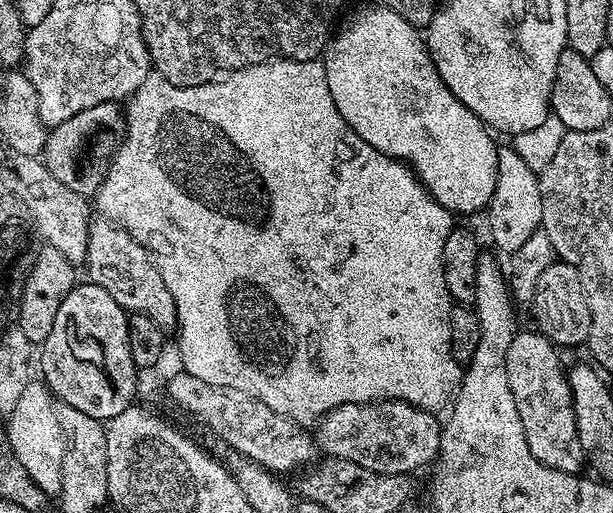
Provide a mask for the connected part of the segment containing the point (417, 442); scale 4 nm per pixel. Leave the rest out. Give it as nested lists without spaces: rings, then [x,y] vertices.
[[[399,399],[346,403],[342,407],[334,407],[327,415],[315,422],[314,440],[317,450],[328,457],[337,457],[346,459],[350,463],[358,463],[358,467],[366,467],[375,473],[412,475],[415,474],[415,469],[420,469],[423,465],[431,466],[440,452],[442,425],[439,420],[436,422],[436,417],[435,412],[419,409]]]

